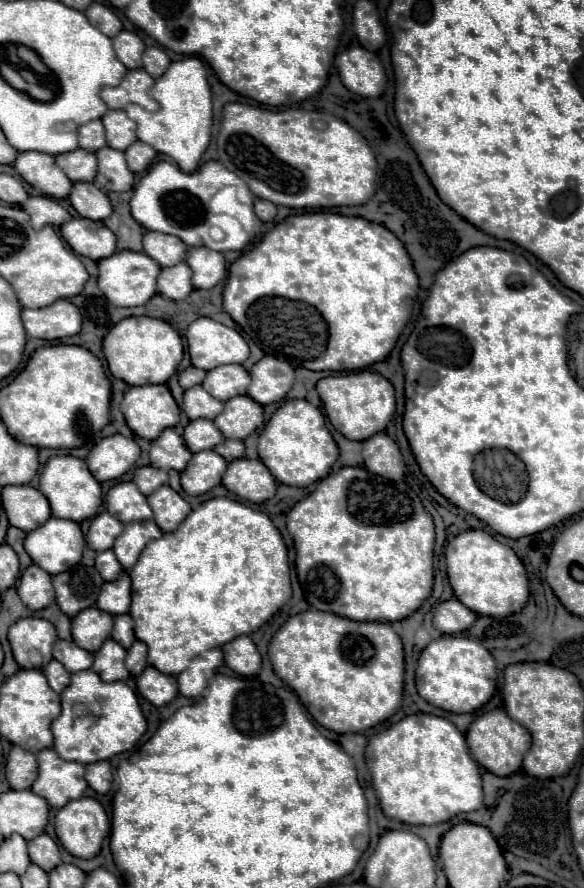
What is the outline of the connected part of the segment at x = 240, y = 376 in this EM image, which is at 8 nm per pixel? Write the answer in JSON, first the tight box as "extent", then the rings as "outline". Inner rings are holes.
{"extent":[203,364,251,402],"outline":[[[225,364],[223,368],[213,368],[203,380],[203,388],[217,400],[225,402],[233,396],[245,394],[251,378],[241,364]]]}

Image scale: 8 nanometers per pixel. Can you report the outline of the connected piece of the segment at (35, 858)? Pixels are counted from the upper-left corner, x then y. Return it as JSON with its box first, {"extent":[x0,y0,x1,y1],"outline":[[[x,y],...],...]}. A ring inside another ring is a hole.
{"extent":[29,832,61,872],"outline":[[[45,832],[39,834],[35,840],[29,840],[29,856],[31,862],[37,864],[39,868],[43,868],[45,872],[53,870],[57,864],[61,864],[61,856],[59,856],[59,846],[57,842],[47,836]]]}

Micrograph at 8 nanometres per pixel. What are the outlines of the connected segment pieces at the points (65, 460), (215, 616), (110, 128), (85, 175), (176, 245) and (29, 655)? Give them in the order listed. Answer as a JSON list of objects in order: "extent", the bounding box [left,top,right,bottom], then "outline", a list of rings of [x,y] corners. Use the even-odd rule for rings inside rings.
[{"extent":[39,456,103,522],"outline":[[[51,456],[41,472],[39,490],[47,496],[47,500],[51,504],[51,512],[55,516],[75,520],[75,522],[93,518],[97,514],[97,508],[101,506],[101,496],[103,496],[101,486],[91,476],[85,460],[75,458],[75,456]]]},{"extent":[129,498,291,679],"outline":[[[211,498],[203,502],[183,520],[175,532],[167,532],[159,540],[151,540],[151,544],[147,544],[137,564],[129,572],[133,582],[133,602],[129,614],[135,620],[135,636],[147,644],[148,665],[159,668],[159,672],[173,674],[177,679],[183,668],[187,668],[189,660],[197,654],[205,654],[213,648],[221,650],[227,640],[255,632],[291,598],[289,574],[285,542],[265,512],[257,512],[231,498]],[[195,622],[203,628],[195,630]]]},{"extent":[103,110,137,150],"outline":[[[109,110],[103,116],[103,126],[107,134],[107,146],[115,150],[127,150],[137,140],[137,124],[123,110]]]},{"extent":[55,148,97,182],"outline":[[[83,148],[59,154],[55,156],[55,162],[71,182],[93,182],[97,174],[97,156]]]},{"extent":[143,232,187,266],"outline":[[[145,232],[143,250],[161,266],[173,266],[185,260],[187,246],[177,236],[167,236],[163,232]]]},{"extent":[9,616,55,668],"outline":[[[29,616],[9,628],[9,644],[21,668],[45,668],[53,658],[51,648],[55,640],[55,626],[43,618]]]}]

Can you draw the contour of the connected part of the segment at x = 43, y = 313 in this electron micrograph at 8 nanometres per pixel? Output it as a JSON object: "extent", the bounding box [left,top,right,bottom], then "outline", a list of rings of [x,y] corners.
{"extent":[21,300,81,340],"outline":[[[57,300],[55,304],[37,310],[23,308],[21,320],[29,336],[43,340],[73,336],[81,330],[79,308],[69,300]]]}

